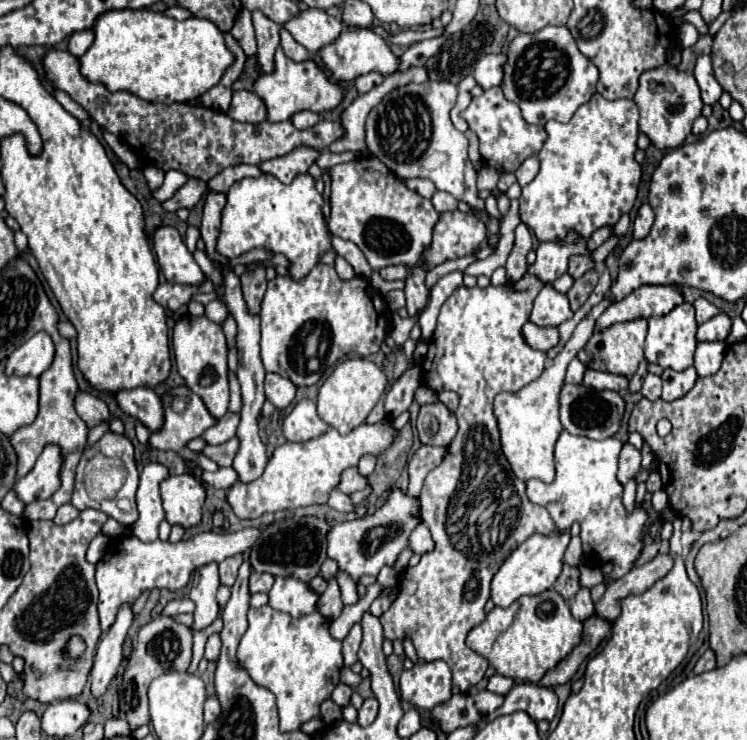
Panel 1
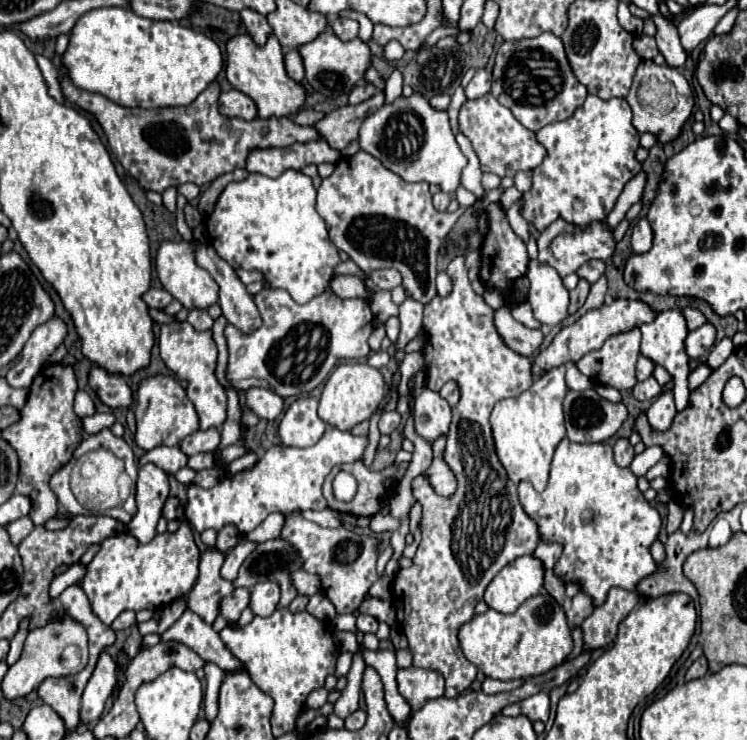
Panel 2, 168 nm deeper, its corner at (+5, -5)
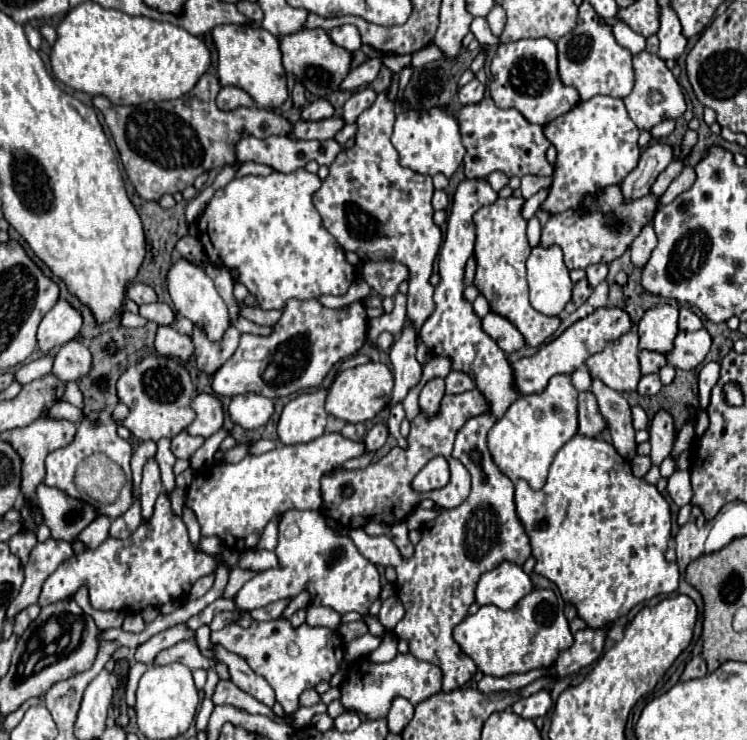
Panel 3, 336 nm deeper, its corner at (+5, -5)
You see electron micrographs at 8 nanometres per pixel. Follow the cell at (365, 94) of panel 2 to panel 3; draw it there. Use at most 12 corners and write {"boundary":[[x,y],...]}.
{"boundary":[[371,87],[355,91],[343,105],[345,123],[355,123],[377,93]]}

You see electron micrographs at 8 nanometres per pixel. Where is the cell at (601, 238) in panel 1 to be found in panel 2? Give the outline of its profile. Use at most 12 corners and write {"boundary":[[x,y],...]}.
{"boundary":[[645,171],[627,181],[607,225],[615,229],[629,207],[643,197]]}

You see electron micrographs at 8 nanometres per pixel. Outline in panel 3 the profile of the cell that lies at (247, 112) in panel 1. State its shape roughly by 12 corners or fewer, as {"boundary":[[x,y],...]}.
{"boundary":[[221,87],[217,107],[233,111],[253,107],[253,99],[239,87]]}

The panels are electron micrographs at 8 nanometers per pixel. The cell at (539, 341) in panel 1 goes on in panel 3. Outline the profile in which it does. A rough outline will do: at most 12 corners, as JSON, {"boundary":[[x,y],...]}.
{"boundary":[[499,313],[483,317],[483,331],[507,353],[525,347],[519,329]]}

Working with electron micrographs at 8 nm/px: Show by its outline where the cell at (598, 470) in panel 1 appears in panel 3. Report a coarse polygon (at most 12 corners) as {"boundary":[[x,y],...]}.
{"boundary":[[575,435],[515,483],[535,571],[589,627],[677,589],[669,503]]}

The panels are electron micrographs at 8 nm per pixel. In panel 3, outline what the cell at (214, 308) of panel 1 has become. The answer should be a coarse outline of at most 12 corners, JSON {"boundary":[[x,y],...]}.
{"boundary":[[289,299],[271,335],[241,337],[213,393],[277,399],[359,353],[361,301]]}

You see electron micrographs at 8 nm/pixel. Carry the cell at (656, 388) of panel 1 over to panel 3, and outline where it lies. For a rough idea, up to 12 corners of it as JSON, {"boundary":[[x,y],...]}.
{"boundary":[[655,373],[643,375],[639,395],[657,395],[661,381]]}

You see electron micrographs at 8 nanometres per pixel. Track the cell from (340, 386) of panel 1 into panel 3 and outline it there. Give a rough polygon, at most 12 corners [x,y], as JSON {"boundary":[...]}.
{"boundary":[[383,363],[341,371],[325,411],[345,423],[373,419],[389,401]]}

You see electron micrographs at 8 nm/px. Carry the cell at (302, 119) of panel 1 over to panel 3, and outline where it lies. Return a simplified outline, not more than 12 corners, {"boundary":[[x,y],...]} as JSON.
{"boundary":[[325,99],[305,105],[301,117],[319,121],[333,115],[333,107]]}

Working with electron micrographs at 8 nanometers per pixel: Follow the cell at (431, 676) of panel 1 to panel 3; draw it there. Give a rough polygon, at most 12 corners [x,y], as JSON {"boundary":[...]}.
{"boundary":[[399,653],[353,661],[341,683],[349,711],[381,719],[395,697],[441,691],[439,667]]}

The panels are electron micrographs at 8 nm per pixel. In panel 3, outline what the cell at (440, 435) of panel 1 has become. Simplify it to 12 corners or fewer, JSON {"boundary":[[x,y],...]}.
{"boundary":[[443,379],[429,381],[419,407],[427,417],[435,417],[445,397]]}

